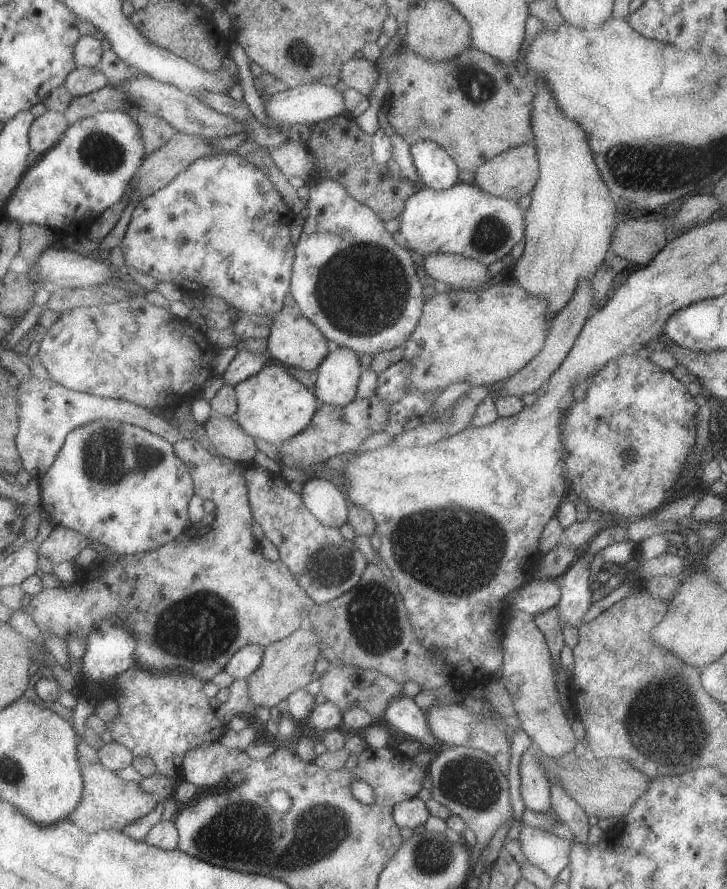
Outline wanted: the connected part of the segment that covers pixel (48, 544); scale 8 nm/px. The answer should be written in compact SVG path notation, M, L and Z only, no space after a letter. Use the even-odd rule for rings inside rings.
M55 525L52 533L40 544L38 556L48 559L53 566L65 562L74 563L75 558L91 543L92 540L81 532Z

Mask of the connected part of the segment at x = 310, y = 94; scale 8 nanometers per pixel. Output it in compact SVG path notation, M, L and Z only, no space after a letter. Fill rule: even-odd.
M311 83L308 85L292 87L288 91L277 93L265 102L267 113L278 125L315 125L322 121L343 115L347 112L343 92L339 92L335 85Z

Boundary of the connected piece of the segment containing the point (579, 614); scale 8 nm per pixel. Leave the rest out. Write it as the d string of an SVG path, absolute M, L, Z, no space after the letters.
M586 557L578 558L571 569L559 580L562 589L562 600L558 605L562 625L570 623L581 627L581 620L591 604L589 586L593 576L590 572L590 561Z

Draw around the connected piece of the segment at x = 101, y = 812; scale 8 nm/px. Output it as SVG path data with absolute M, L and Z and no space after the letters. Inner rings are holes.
M101 762L83 765L82 773L84 793L79 806L67 819L78 824L85 832L96 833L109 829L124 831L125 827L141 820L158 805L159 798L156 795L145 792L138 782L119 778Z

